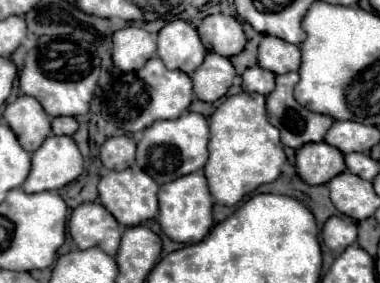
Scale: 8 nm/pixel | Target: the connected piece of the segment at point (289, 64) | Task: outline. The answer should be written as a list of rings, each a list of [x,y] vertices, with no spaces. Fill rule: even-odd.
[[[263,36],[259,44],[259,66],[273,74],[295,72],[301,66],[301,50],[281,38]]]

